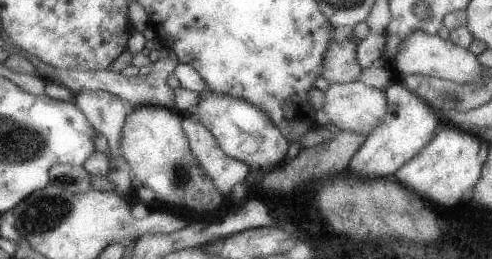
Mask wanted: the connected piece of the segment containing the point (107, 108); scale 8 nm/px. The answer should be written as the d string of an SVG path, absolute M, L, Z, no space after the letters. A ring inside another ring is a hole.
M101 90L81 91L77 93L73 102L87 118L91 127L107 139L108 151L105 155L107 155L109 165L129 172L128 163L125 163L123 155L119 153L121 127L127 115L121 98Z

